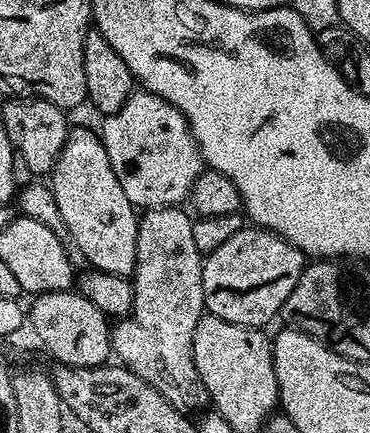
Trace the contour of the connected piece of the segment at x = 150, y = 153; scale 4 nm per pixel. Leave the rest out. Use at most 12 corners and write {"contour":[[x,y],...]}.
{"contour":[[138,89],[100,138],[135,208],[177,206],[204,164],[178,107]]}

